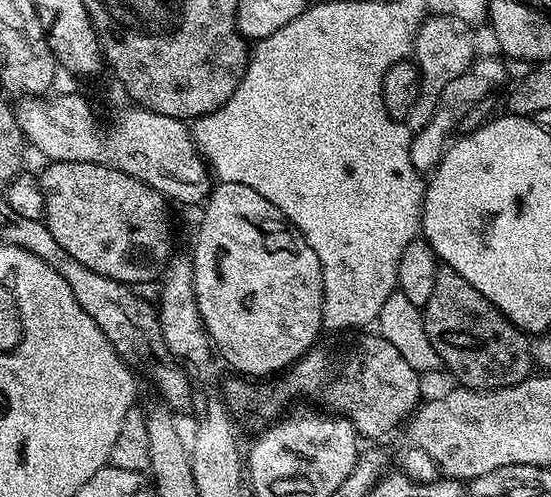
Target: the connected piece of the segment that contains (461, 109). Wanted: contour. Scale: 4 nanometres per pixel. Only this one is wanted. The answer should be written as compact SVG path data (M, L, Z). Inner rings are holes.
M479 56L471 68L458 75L453 82L446 83L441 94L438 95L437 106L434 107L430 122L412 136L410 159L417 172L428 173L436 168L437 163L444 156L444 150L447 149L452 129L454 131L459 126L460 120L469 113L475 102L489 96L494 91L491 89L496 88L505 79L506 71L503 65L505 62L501 58L498 59Z

